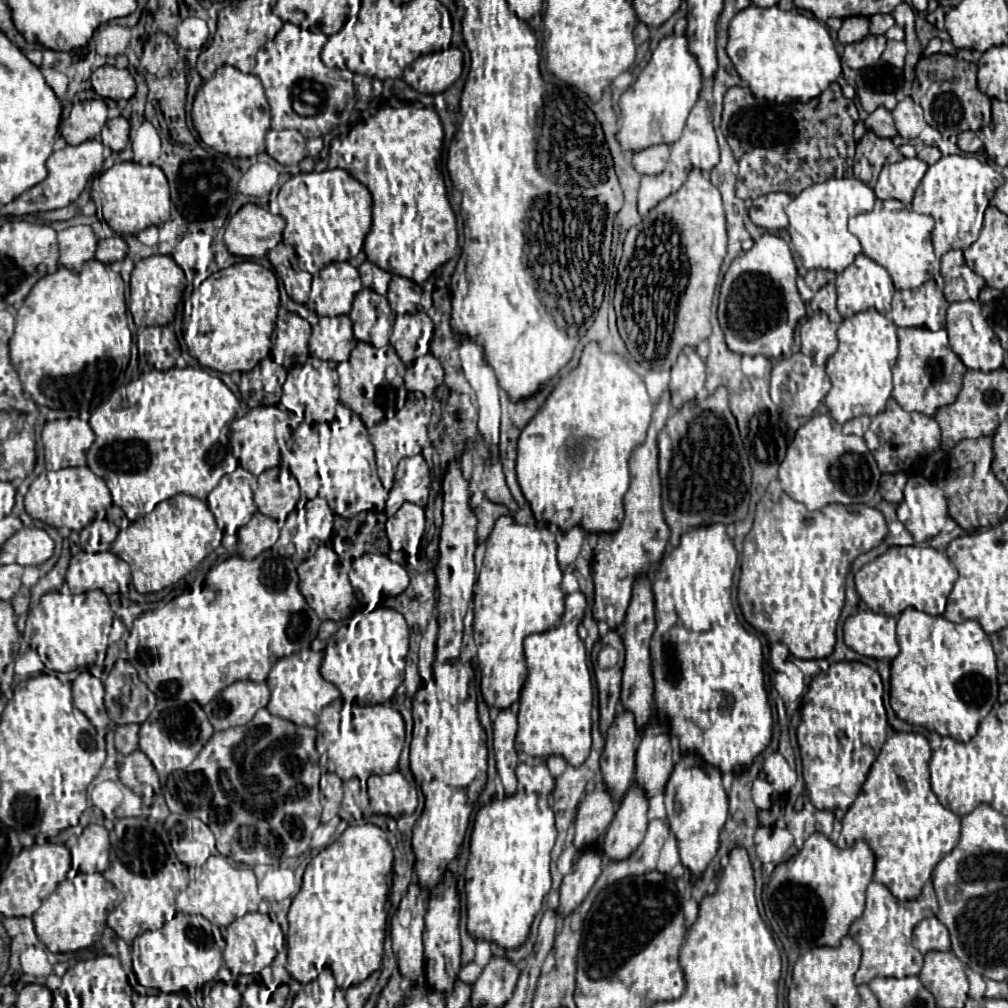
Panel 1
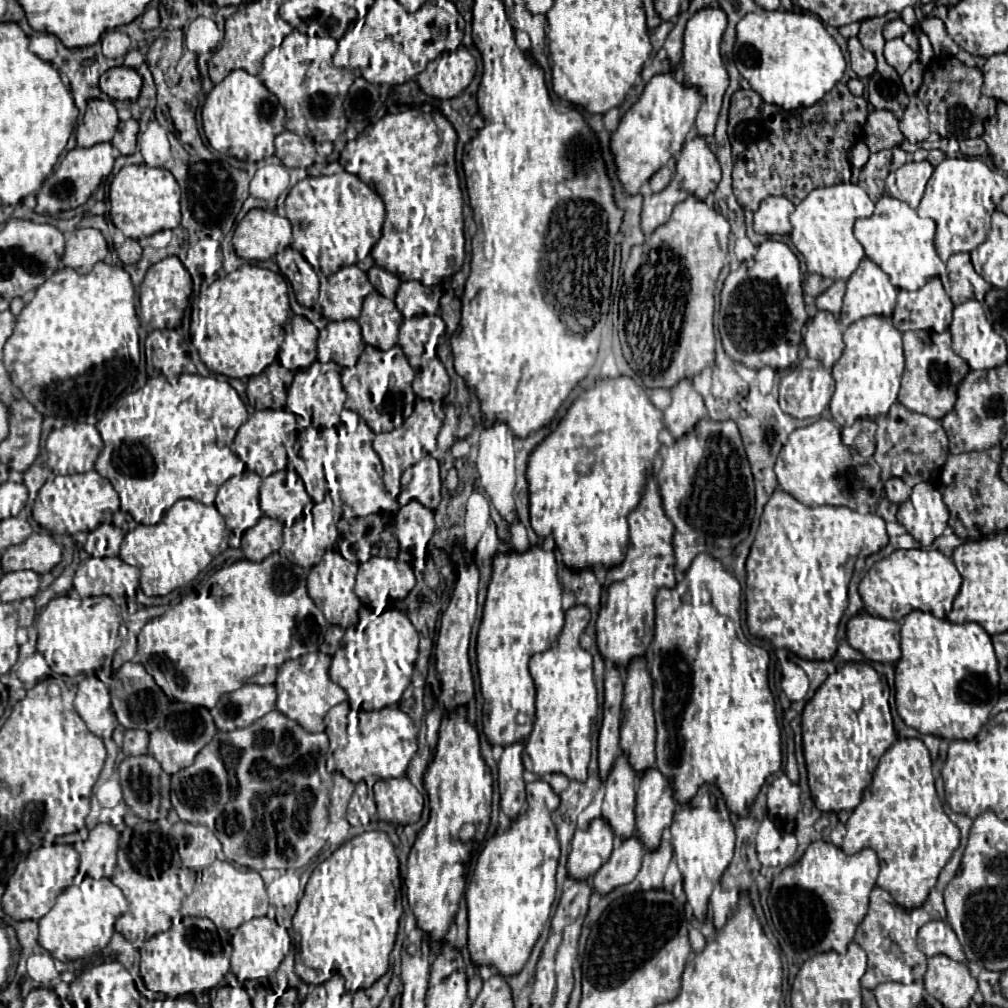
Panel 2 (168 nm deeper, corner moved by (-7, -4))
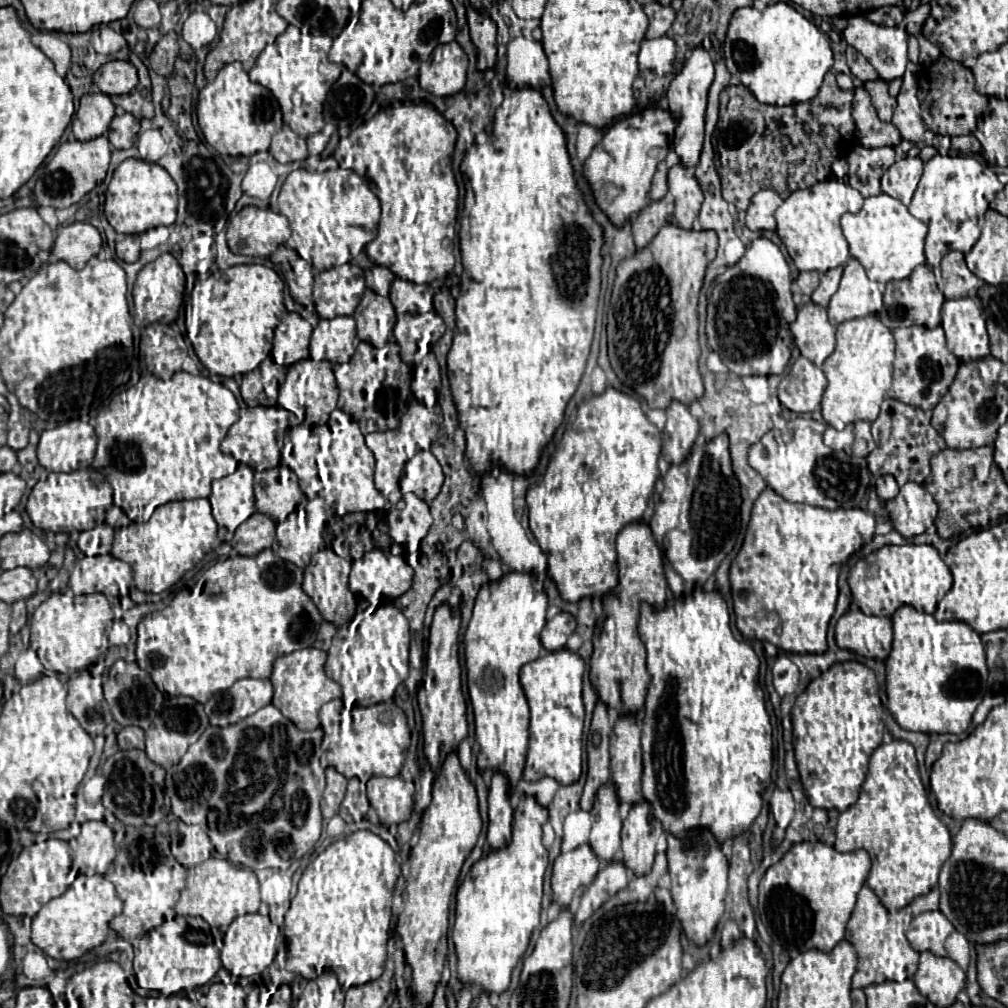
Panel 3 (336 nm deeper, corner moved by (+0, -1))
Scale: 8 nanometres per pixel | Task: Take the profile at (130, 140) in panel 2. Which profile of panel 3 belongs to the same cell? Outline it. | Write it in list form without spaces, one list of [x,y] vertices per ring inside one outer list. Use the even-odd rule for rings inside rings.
[[[124,113],[122,117],[114,117],[108,129],[108,139],[116,149],[130,149],[134,145],[134,137],[140,131],[140,121],[130,115]]]

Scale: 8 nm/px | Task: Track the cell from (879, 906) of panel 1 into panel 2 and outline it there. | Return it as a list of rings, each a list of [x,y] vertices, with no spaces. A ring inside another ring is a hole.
[[[875,888],[871,892],[871,902],[869,902],[869,912],[863,918],[863,924],[859,924],[855,932],[855,942],[867,952],[867,972],[861,978],[861,986],[873,990],[879,982],[901,982],[901,984],[911,984],[917,980],[923,980],[925,970],[927,970],[927,956],[917,948],[917,930],[933,920],[931,912],[937,912],[939,918],[945,918],[943,910],[943,896],[933,892],[931,898],[917,910],[905,910],[899,904],[893,902],[891,894],[885,892],[883,888]]]

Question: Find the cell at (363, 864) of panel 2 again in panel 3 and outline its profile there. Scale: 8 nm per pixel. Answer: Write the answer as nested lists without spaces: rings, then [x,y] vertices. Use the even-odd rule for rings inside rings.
[[[356,831],[328,845],[304,869],[298,881],[298,893],[285,914],[286,969],[306,980],[316,979],[316,975],[332,969],[344,992],[351,986],[378,979],[380,975],[374,975],[374,971],[384,971],[396,881],[396,855],[378,835]]]

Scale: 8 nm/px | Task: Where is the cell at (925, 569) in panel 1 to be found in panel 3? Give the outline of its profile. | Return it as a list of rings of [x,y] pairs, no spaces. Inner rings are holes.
[[[886,545],[862,557],[848,575],[848,585],[856,605],[866,615],[892,617],[902,605],[934,613],[936,605],[952,587],[952,573],[932,545]]]

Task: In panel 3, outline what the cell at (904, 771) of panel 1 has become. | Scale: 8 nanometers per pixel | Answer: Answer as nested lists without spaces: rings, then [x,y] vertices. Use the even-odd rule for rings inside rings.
[[[892,739],[872,753],[870,771],[858,801],[838,817],[834,847],[838,851],[866,849],[870,853],[872,871],[868,885],[888,911],[906,907],[938,883],[938,873],[950,857],[952,841],[948,827],[934,815],[928,803],[910,743]]]

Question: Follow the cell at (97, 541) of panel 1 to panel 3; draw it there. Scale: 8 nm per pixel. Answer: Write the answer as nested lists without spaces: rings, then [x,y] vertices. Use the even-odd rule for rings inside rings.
[[[102,523],[91,530],[83,531],[78,540],[78,548],[86,556],[104,555],[111,552],[114,529]]]

